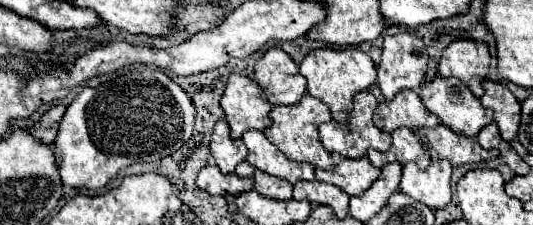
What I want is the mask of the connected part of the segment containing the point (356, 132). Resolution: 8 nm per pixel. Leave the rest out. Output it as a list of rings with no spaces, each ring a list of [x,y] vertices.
[[[361,91],[353,97],[353,111],[347,117],[347,123],[337,123],[337,121],[329,121],[319,125],[319,135],[321,135],[321,143],[327,151],[331,153],[341,153],[343,157],[351,157],[351,159],[359,159],[363,155],[367,155],[367,149],[373,147],[377,151],[387,151],[391,145],[391,135],[383,133],[381,129],[377,129],[373,125],[373,111],[377,107],[375,97],[369,91]]]

